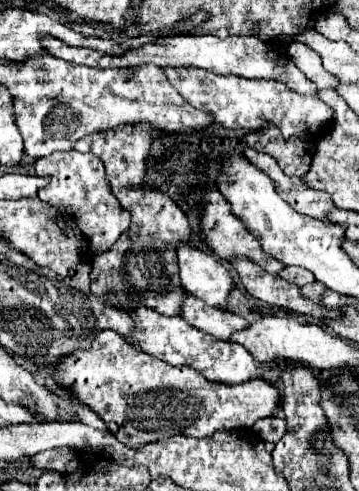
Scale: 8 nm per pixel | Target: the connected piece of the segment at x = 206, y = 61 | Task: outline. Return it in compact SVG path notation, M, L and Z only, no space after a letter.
M174 36L174 38L162 38L154 44L144 44L136 50L130 50L122 56L110 56L110 68L128 68L128 66L138 66L138 64L156 64L160 68L166 66L194 66L202 70L210 70L214 74L238 74L242 78L250 80L278 80L284 82L290 90L302 94L302 96L318 96L318 86L310 82L294 62L290 62L287 55L283 56L270 43L262 42L256 36L228 36L220 40L218 36Z

